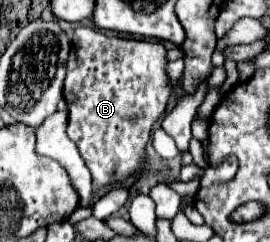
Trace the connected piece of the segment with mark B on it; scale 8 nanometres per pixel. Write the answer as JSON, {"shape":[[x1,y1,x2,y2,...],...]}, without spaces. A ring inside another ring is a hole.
{"shape":[[91,27,73,31,63,85,63,97,69,107,67,135,75,141,91,171,95,189,137,171,153,125,161,119,171,95,165,65,165,47,160,40,106,35]]}

